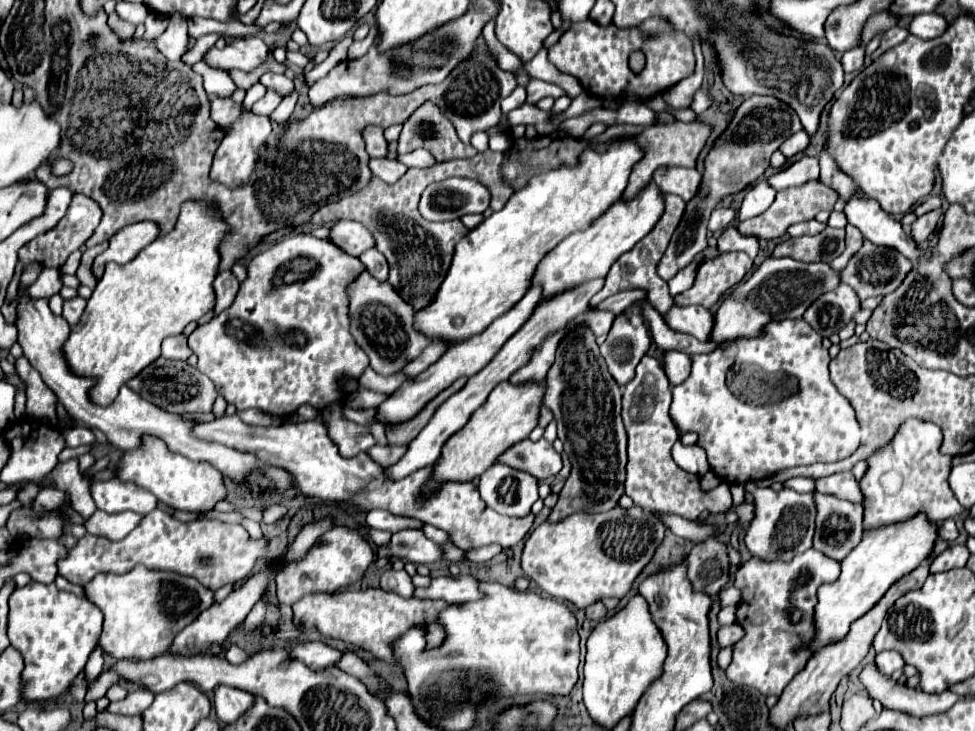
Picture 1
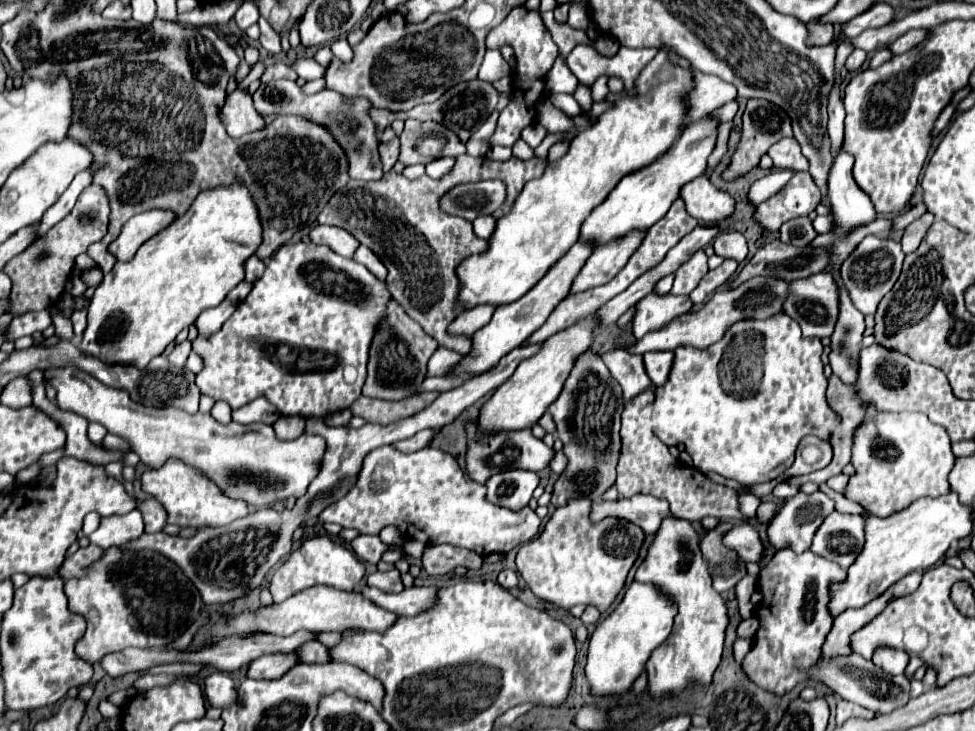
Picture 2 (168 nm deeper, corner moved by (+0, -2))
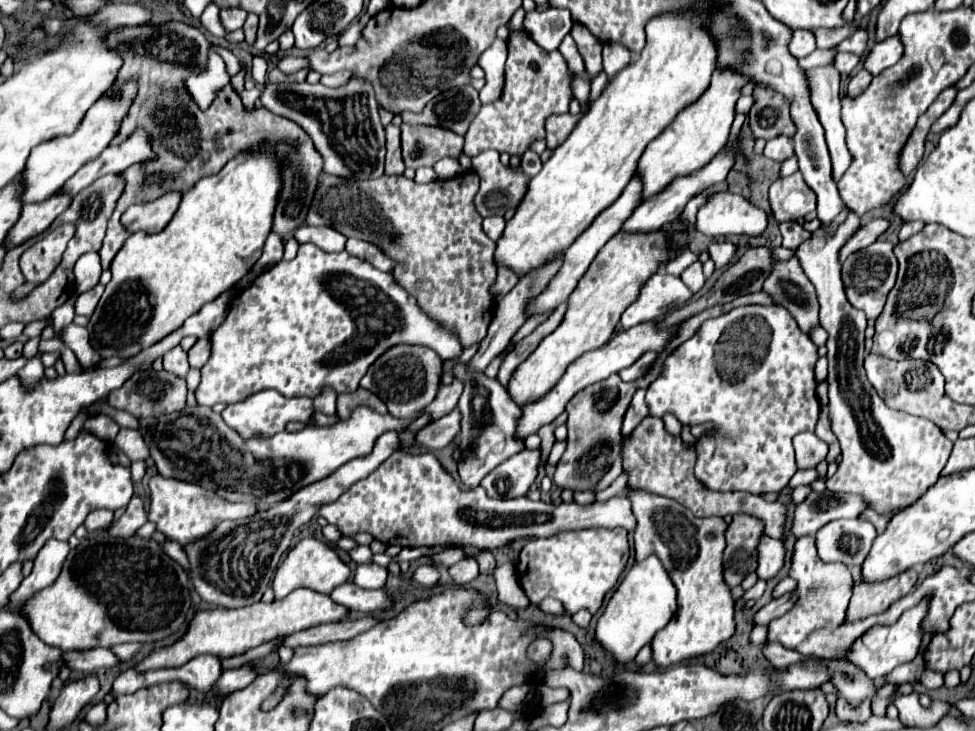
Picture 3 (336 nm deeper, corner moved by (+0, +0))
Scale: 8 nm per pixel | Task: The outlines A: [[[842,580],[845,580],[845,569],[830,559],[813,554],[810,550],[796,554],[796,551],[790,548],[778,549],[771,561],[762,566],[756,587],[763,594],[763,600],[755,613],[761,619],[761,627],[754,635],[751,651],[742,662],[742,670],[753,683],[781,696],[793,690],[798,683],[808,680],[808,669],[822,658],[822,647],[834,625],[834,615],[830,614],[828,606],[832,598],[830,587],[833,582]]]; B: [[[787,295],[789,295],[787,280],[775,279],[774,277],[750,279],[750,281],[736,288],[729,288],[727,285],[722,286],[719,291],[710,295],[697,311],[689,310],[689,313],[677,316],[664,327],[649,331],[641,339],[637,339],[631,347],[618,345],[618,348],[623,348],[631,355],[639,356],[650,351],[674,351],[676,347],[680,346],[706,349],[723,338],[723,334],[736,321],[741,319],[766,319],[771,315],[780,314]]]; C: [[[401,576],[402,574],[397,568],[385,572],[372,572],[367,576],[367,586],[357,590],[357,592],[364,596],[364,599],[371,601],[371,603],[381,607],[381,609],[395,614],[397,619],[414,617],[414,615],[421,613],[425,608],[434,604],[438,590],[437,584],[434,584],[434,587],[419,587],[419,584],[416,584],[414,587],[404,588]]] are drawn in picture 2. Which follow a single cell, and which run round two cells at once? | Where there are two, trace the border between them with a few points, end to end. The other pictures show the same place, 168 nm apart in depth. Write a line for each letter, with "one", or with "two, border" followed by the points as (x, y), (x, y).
A: one
B: one
C: two, border (367, 586), (373, 586), (386, 592), (399, 592), (403, 587)

